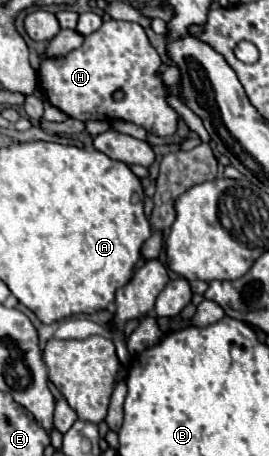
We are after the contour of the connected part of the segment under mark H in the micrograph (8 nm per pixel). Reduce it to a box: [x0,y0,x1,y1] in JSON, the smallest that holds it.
[38,21,178,137]

